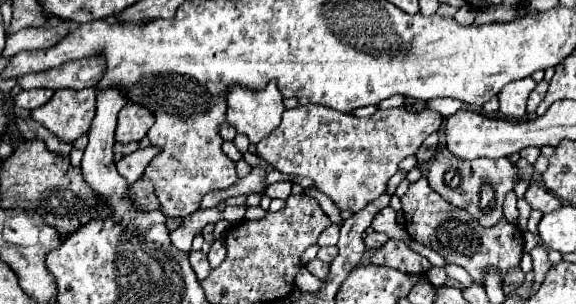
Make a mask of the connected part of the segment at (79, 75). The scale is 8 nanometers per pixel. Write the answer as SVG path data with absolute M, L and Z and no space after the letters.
M81 59L73 63L63 63L63 67L55 67L41 73L21 75L17 77L17 85L21 89L85 89L95 87L105 71L105 63L101 59Z

